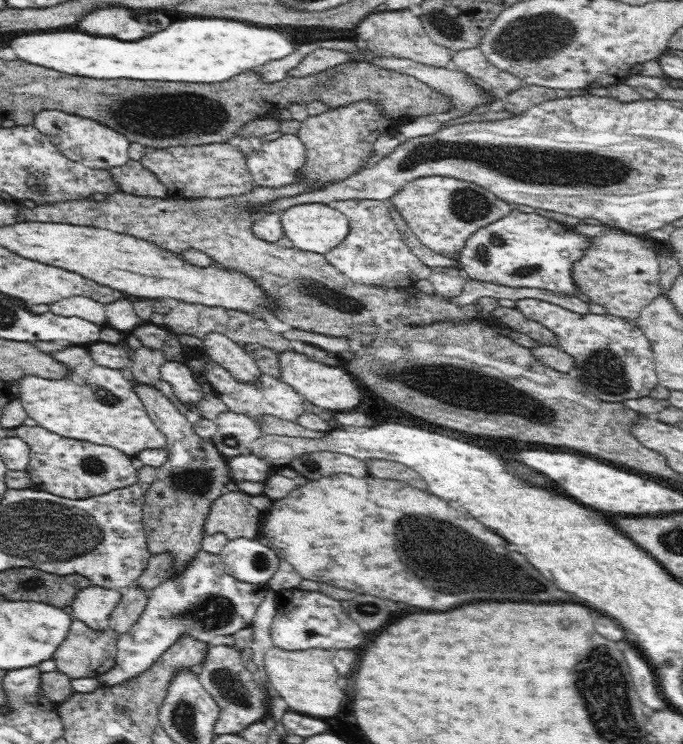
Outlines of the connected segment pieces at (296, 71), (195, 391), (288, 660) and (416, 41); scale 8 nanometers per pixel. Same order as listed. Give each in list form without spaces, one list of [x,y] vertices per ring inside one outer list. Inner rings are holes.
[[[318,48],[312,54],[308,54],[306,60],[300,61],[300,64],[288,72],[288,77],[303,78],[311,75],[325,72],[328,68],[336,68],[340,64],[355,60],[346,52],[336,52],[336,50],[326,50]]]
[[[166,361],[160,367],[161,380],[172,387],[178,400],[190,408],[205,395],[202,384],[198,383],[192,369],[182,361]]]
[[[278,647],[269,648],[263,656],[261,675],[274,686],[274,690],[288,702],[290,710],[326,718],[336,716],[340,704],[346,698],[346,692],[338,684],[338,672],[332,666],[334,650],[308,649],[303,651],[287,651]]]
[[[380,8],[380,14],[376,11],[370,13],[357,26],[358,38],[366,42],[366,48],[376,57],[409,59],[435,68],[451,66],[454,51],[436,44],[426,34],[421,20],[408,9],[388,11]]]

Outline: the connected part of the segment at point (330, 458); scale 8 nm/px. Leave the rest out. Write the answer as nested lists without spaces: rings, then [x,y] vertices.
[[[313,452],[298,456],[288,464],[294,470],[298,470],[302,476],[310,480],[318,480],[322,476],[330,476],[336,472],[346,472],[352,476],[366,476],[366,464],[362,460],[334,454],[334,452]]]

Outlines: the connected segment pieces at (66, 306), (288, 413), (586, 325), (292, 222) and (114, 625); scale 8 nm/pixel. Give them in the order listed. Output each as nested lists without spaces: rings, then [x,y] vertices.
[[[73,296],[49,305],[49,311],[56,316],[77,316],[89,320],[99,327],[107,322],[105,304],[83,296]]]
[[[216,362],[208,364],[204,374],[206,374],[204,378],[208,378],[214,392],[218,394],[218,398],[228,406],[230,411],[245,414],[253,419],[260,416],[276,416],[287,421],[296,421],[298,416],[306,412],[304,399],[289,384],[277,377],[262,374],[256,381],[239,381],[226,370],[226,367]]]
[[[531,298],[515,301],[515,308],[554,333],[558,348],[574,358],[575,368],[570,374],[580,379],[589,394],[609,403],[623,402],[649,396],[658,386],[653,350],[638,325],[608,313],[582,315],[545,300]]]
[[[301,200],[296,206],[279,212],[279,216],[282,221],[283,235],[286,235],[286,238],[290,239],[299,251],[325,255],[329,250],[336,248],[350,230],[348,216],[329,204],[312,204]]]
[[[134,585],[120,590],[122,599],[109,619],[109,630],[116,635],[125,633],[138,622],[148,602],[148,592]]]

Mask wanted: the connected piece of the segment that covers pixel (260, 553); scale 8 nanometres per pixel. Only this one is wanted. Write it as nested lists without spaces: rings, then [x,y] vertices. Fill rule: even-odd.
[[[229,540],[219,555],[227,574],[246,584],[267,584],[278,571],[280,558],[262,541]]]

